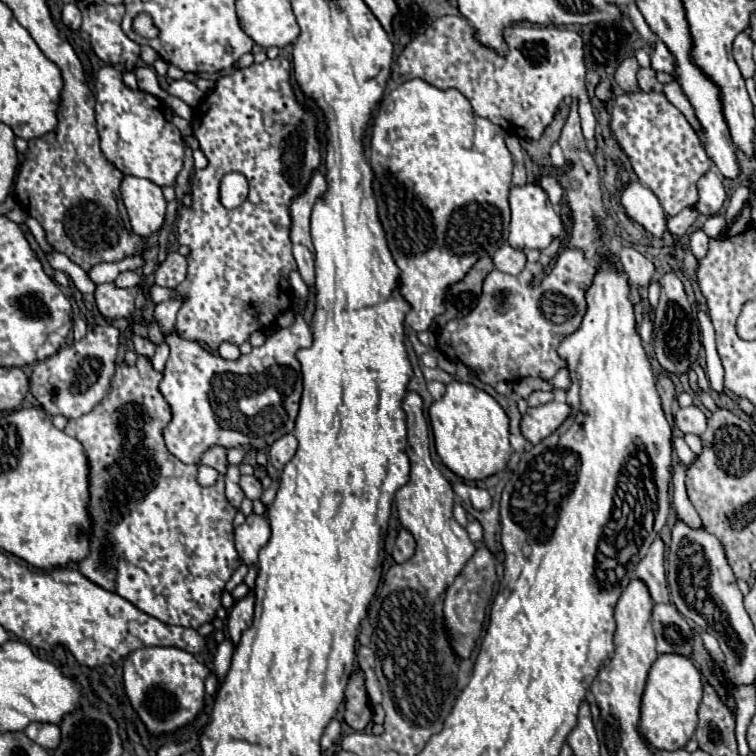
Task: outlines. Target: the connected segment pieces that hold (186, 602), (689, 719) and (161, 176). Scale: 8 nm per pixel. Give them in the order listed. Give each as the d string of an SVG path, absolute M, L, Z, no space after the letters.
M138 357L134 367L118 365L108 397L80 419L70 419L64 429L64 433L76 437L84 445L90 459L90 513L94 519L94 537L90 555L78 565L82 575L90 581L108 591L116 589L118 595L162 623L198 629L216 617L224 585L242 563L234 547L232 521L236 509L224 497L224 473L228 467L224 447L212 447L202 457L204 465L218 469L218 483L212 487L202 487L198 483L196 465L184 465L166 449L162 429L172 415L158 391L160 379L162 373L156 373L146 357Z
M658 655L642 693L640 707L640 735L652 749L676 751L682 749L694 735L698 723L698 705L702 701L702 677L690 657Z
M102 67L98 77L96 77L96 125L98 125L98 135L100 135L100 149L104 157L116 165L124 175L136 175L154 181L156 185L164 187L174 187L176 177L182 169L184 161L184 145L182 145L182 135L178 127L170 121L172 119L172 109L170 115L166 111L166 105L156 99L150 93L144 91L134 91L124 85L122 81L122 71L116 67Z

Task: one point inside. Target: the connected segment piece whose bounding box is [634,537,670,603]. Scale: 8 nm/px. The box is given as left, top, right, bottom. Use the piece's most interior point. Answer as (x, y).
(651, 568)

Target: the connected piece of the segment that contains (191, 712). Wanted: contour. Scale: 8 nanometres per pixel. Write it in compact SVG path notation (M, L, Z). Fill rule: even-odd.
M144 647L132 651L124 661L126 695L146 731L154 737L170 735L196 719L204 707L204 681L208 675L210 669L206 665L178 647Z

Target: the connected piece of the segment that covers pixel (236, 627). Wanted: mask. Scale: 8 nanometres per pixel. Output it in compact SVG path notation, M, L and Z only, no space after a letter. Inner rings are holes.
M250 591L244 599L236 601L228 615L228 637L234 645L238 645L238 639L246 627L250 627L254 615L254 593Z

